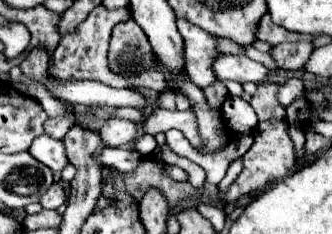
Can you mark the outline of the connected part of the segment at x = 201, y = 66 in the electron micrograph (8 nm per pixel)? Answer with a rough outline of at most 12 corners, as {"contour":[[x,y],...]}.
{"contour":[[178,18],[184,74],[206,88],[220,50],[208,32]]}

